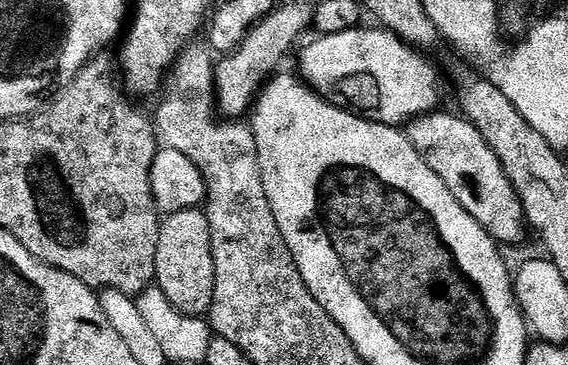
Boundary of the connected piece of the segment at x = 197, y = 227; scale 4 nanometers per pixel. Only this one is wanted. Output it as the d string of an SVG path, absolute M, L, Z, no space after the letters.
M196 207L166 214L159 222L154 284L177 311L190 317L203 317L211 311L214 282L213 247L206 212Z

